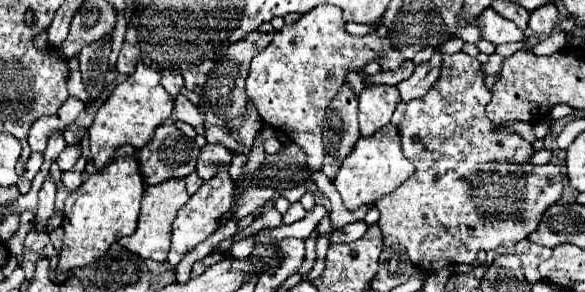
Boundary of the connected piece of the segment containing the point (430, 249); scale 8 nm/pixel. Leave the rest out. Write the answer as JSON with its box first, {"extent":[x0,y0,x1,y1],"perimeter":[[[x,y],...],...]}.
{"extent":[376,52,564,272],"perimeter":[[[456,52],[452,56],[444,56],[442,58],[440,78],[434,82],[430,92],[424,98],[418,98],[418,100],[412,100],[412,102],[406,104],[406,112],[404,112],[404,118],[402,118],[402,124],[400,124],[398,132],[400,132],[400,140],[402,140],[402,152],[404,152],[404,156],[410,162],[414,162],[416,172],[402,186],[398,186],[392,194],[380,198],[376,202],[376,208],[380,210],[378,226],[382,230],[384,246],[402,244],[406,248],[406,254],[408,254],[408,258],[410,258],[410,262],[414,264],[416,270],[434,272],[434,270],[440,270],[440,268],[446,268],[446,266],[452,266],[452,264],[460,264],[460,262],[472,264],[480,250],[488,252],[488,250],[496,250],[500,246],[514,246],[520,240],[528,238],[528,234],[532,234],[538,228],[538,222],[542,220],[542,214],[550,206],[554,206],[554,204],[558,204],[562,200],[562,190],[564,190],[564,172],[562,172],[562,168],[558,164],[552,164],[552,162],[546,164],[546,166],[530,164],[530,158],[536,152],[532,142],[526,142],[522,136],[518,136],[510,128],[498,128],[496,124],[490,122],[490,118],[486,118],[484,108],[490,102],[490,90],[484,86],[484,78],[486,76],[482,74],[482,62],[478,62],[476,58],[472,58],[472,56],[464,54],[464,52]]]}

